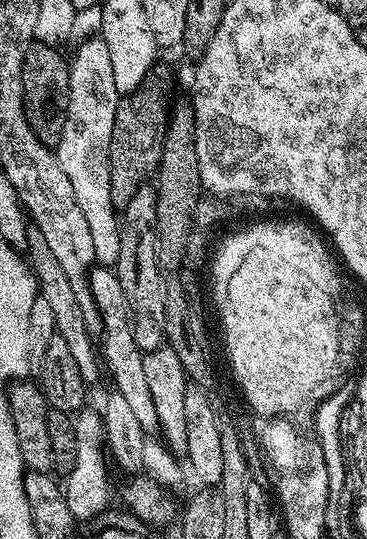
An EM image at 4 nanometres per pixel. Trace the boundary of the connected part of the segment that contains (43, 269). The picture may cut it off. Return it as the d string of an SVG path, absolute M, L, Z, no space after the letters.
M31 224L28 228L27 240L25 247L27 262L37 280L39 296L46 300L50 309L52 309L56 335L63 338L67 347L69 347L70 353L79 367L80 377L83 378L85 384L93 386L93 383L99 378L101 362L94 339L92 342L90 338L92 336L91 330L86 326L86 320L83 318L82 307L79 306L78 299L75 298L70 279L64 273L63 266L56 259L56 255L52 253L51 246L45 241L43 233L34 224Z

